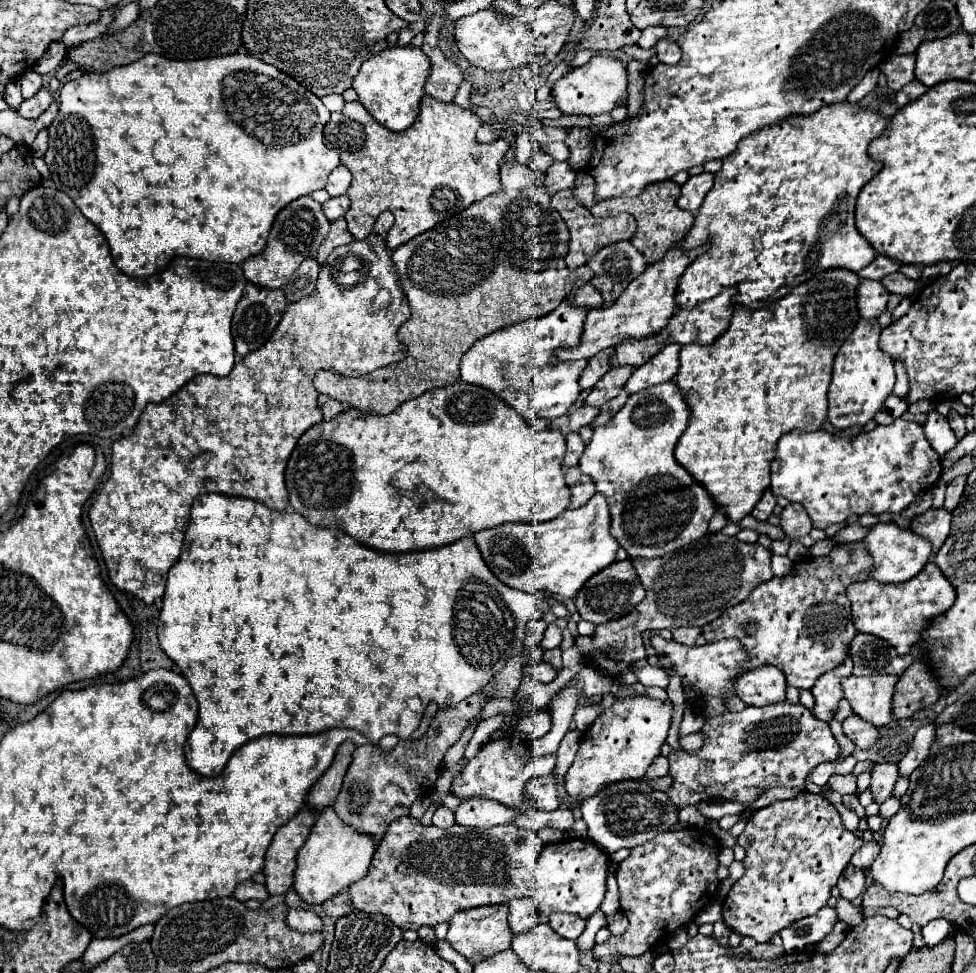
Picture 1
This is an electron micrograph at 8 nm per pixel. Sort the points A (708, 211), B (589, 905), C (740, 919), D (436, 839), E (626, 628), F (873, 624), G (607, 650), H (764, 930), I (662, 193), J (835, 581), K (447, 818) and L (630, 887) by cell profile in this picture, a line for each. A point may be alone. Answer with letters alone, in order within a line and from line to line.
A
B
C H
D
E G
F
I
J
K
L

